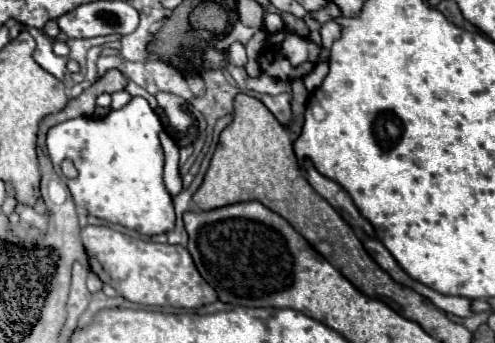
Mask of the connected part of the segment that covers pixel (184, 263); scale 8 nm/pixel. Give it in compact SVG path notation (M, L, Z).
M88 225L82 229L82 243L88 253L92 271L116 289L118 295L132 303L148 307L184 307L198 309L208 303L214 303L216 291L200 277L196 271L188 249L180 245L162 245L146 243L142 239L124 235L110 227Z

